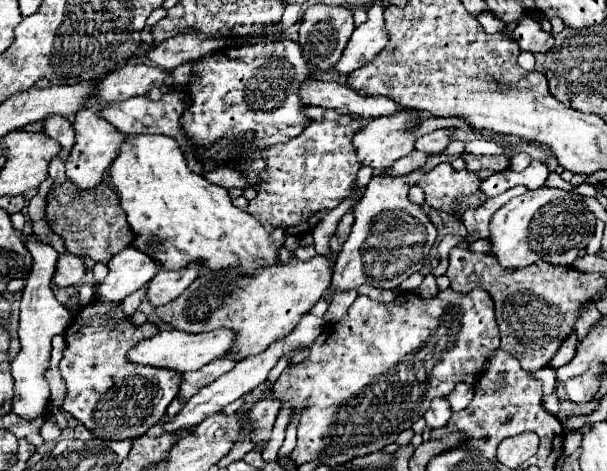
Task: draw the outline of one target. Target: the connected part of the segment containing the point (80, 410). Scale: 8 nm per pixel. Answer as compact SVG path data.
M94 299L72 317L72 325L64 331L66 349L60 361L60 373L66 381L66 399L62 403L74 419L78 419L94 437L108 441L124 441L142 437L156 425L166 407L180 389L180 373L156 367L140 367L128 363L126 353L144 337L158 333L154 323L140 327L130 323L120 303L104 303Z

